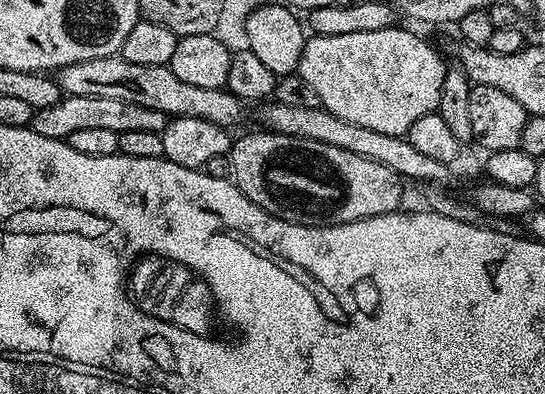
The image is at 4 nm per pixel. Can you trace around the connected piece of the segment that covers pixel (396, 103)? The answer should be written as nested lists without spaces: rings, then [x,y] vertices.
[[[393,26],[386,30],[370,30],[366,34],[334,34],[333,36],[309,35],[302,50],[298,74],[306,78],[306,82],[317,92],[320,99],[320,107],[330,110],[330,114],[338,114],[338,118],[346,118],[346,122],[355,122],[357,126],[366,126],[369,130],[378,130],[378,134],[390,134],[391,136],[404,136],[426,114],[437,111],[439,98],[442,94],[442,84],[446,71],[444,60],[423,40],[412,32],[407,32],[401,26]]]

